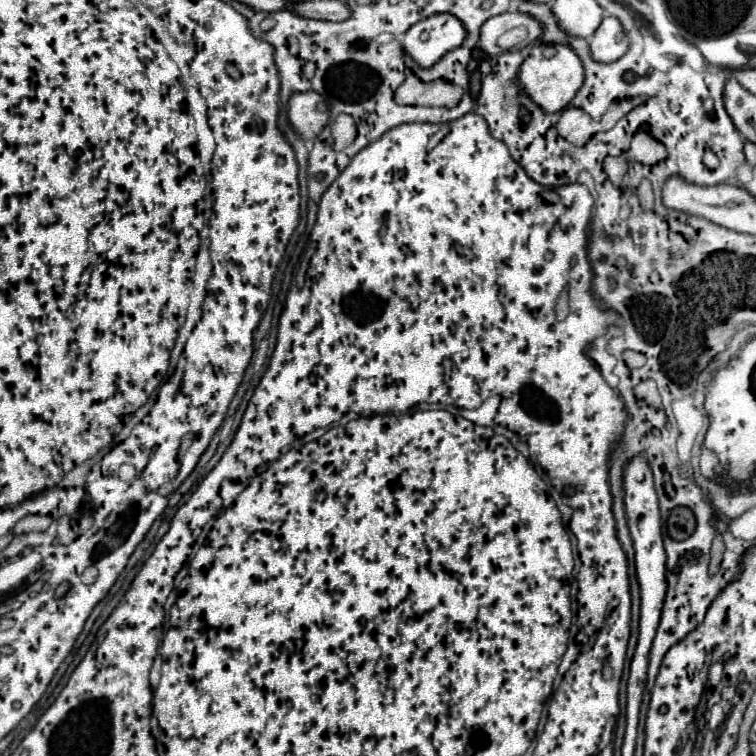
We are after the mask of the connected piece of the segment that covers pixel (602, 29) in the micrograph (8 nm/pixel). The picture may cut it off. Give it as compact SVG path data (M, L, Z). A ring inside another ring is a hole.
M605 16L601 26L595 30L589 46L591 46L591 56L595 60L601 60L601 62L619 60L629 50L623 24L615 16Z

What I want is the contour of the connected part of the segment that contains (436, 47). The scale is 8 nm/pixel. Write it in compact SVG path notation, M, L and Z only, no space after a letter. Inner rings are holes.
M433 14L405 32L403 48L421 68L429 68L443 54L459 48L465 38L465 26L457 16Z

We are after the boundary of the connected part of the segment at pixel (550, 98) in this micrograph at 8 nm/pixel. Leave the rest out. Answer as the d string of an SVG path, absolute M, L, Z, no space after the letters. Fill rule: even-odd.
M547 42L535 44L519 70L519 84L533 98L533 102L537 102L545 112L563 110L573 100L577 90L583 86L583 80L585 80L583 64L579 56L573 52L573 48L567 44L547 44Z

